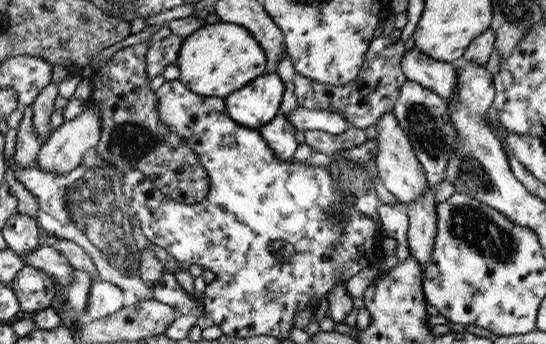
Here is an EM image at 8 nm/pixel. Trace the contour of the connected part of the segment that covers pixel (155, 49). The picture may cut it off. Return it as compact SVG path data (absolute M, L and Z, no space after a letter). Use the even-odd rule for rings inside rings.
M170 34L163 39L155 41L149 48L147 55L147 69L149 77L162 75L163 71L177 62L179 50L183 43L183 38L175 34Z

